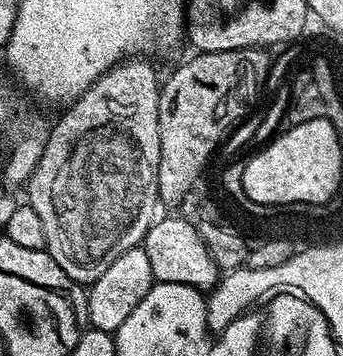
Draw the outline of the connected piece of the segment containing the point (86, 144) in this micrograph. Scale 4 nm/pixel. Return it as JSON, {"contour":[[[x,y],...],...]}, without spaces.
{"contour":[[[125,58],[119,64],[114,65],[110,71],[99,76],[89,88],[84,91],[77,100],[63,109],[60,121],[47,133],[42,156],[38,158],[38,164],[34,166],[32,177],[29,178],[26,191],[26,202],[38,214],[46,234],[46,250],[66,274],[81,286],[91,286],[100,275],[110,267],[110,262],[118,258],[118,254],[126,254],[126,250],[137,247],[143,241],[148,227],[157,219],[156,206],[160,195],[158,182],[158,168],[160,162],[160,139],[158,138],[158,98],[160,97],[160,84],[156,80],[156,72],[144,61],[144,58]]]}

